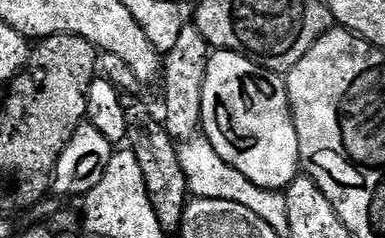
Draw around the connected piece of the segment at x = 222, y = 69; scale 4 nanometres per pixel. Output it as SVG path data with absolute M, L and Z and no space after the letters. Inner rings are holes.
M216 50L209 55L206 82L202 90L203 135L218 150L218 154L234 170L246 174L250 182L260 188L273 190L287 189L301 171L300 151L298 150L298 130L292 121L292 107L288 105L288 86L283 75L269 72L255 60L239 52Z

